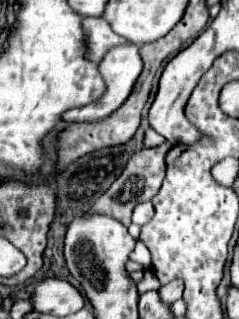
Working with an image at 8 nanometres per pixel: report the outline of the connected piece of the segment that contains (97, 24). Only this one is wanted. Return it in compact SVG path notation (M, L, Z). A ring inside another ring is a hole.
M86 17L84 19L84 33L88 35L88 57L92 61L102 61L102 57L118 45L128 43L122 35L114 33L106 19L102 17Z

